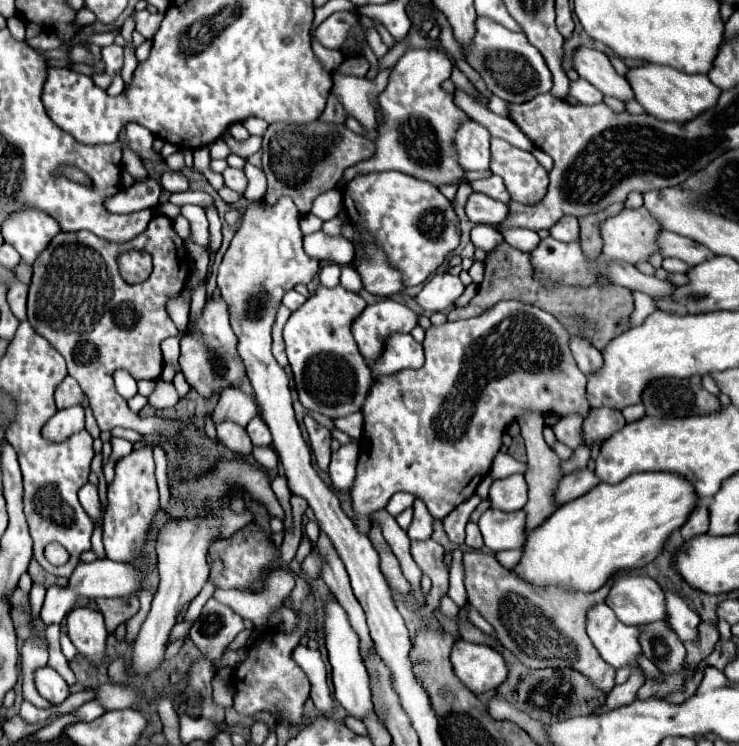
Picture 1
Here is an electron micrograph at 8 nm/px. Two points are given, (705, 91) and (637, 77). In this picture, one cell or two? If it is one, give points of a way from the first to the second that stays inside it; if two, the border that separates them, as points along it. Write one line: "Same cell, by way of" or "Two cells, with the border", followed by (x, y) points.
Same cell, by way of (654, 74)

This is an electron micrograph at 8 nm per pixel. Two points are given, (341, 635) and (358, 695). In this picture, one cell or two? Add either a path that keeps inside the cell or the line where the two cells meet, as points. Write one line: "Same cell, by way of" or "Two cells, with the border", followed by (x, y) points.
Same cell, by way of (347, 664)

